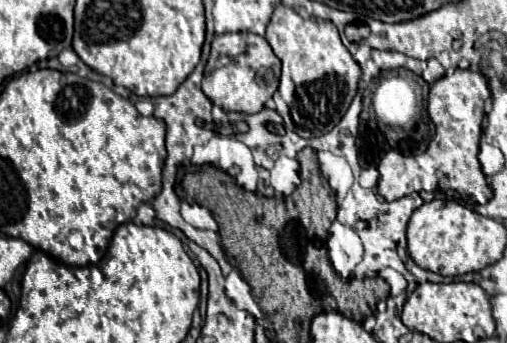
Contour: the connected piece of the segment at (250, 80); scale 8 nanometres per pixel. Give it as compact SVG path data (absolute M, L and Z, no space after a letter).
M247 31L223 33L211 43L201 89L213 105L223 107L225 111L259 113L265 107L265 101L277 91L279 73L281 61L277 61L277 55L269 49L269 43L263 37Z

